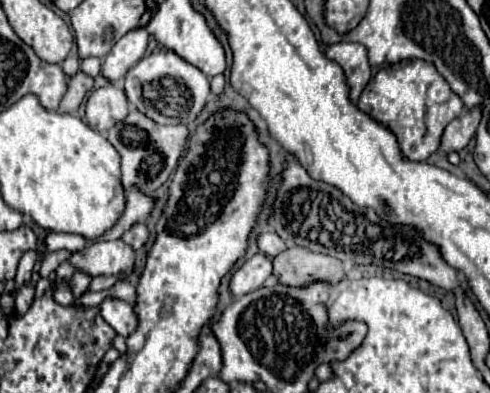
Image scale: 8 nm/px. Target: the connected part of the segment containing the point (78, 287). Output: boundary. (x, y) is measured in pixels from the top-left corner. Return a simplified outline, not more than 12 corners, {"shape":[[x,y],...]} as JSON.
{"shape":[[81,269],[67,277],[75,301],[89,293],[91,277]]}

